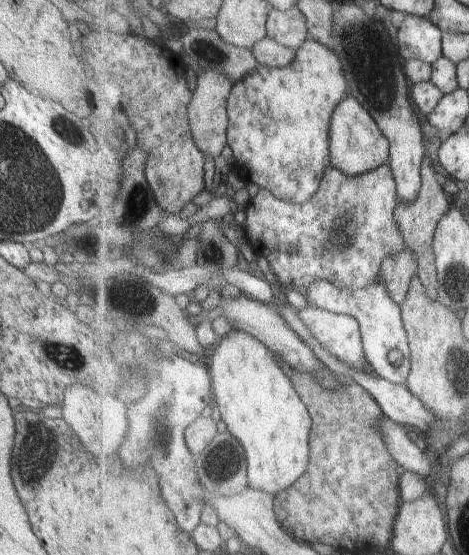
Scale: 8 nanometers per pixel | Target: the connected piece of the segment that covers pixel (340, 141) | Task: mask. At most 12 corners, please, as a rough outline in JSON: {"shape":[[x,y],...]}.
{"shape":[[351,94],[331,126],[331,167],[360,176],[390,161],[392,141]]}

